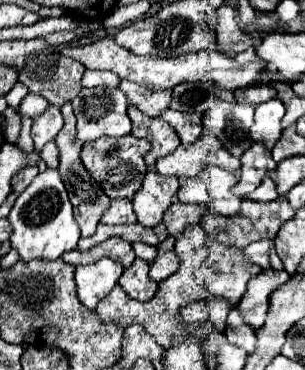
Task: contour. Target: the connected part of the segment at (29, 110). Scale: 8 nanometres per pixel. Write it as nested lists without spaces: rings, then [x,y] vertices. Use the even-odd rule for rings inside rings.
[[[29,93],[29,95],[23,99],[19,111],[21,111],[21,115],[35,117],[35,113],[41,113],[43,109],[47,109],[47,105],[49,105],[49,103],[47,103],[41,95],[33,95],[33,93]]]

